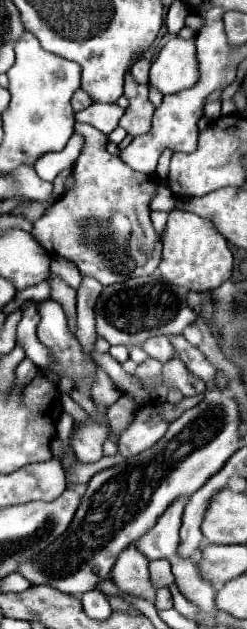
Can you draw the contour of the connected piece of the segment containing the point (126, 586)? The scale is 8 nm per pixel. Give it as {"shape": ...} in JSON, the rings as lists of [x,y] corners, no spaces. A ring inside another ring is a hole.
{"shape":[[[131,545],[117,559],[113,573],[111,573],[111,581],[115,583],[115,587],[119,591],[139,597],[139,599],[145,599],[155,605],[155,589],[149,583],[147,565],[149,565],[147,557],[141,557],[141,553],[137,553],[137,547]]]}

